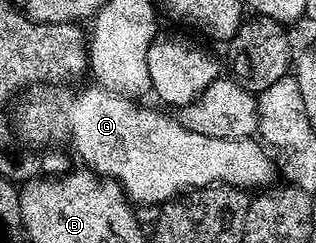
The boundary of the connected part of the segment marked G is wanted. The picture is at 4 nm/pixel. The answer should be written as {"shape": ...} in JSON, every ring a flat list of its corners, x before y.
{"shape":[[31,86,25,89,21,97,22,105,18,108,18,120,16,116,17,131,19,128,34,144,62,144,67,140,74,147,75,154,83,160,79,160,83,165,89,166,99,176,121,184,127,197,138,206,161,206,179,194,185,194,195,188,208,188,215,182,230,184,243,190,262,190,275,183,275,161,257,139,208,138,204,134,188,130,179,119,169,120,162,112,141,108,134,101,137,99,129,95,109,92,101,86,93,87,82,88,79,92,74,86]]}

